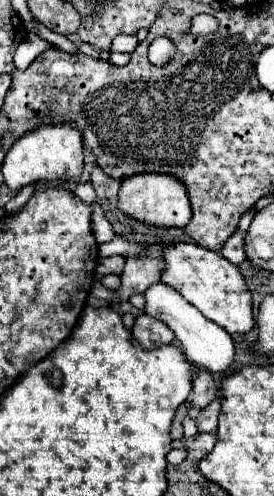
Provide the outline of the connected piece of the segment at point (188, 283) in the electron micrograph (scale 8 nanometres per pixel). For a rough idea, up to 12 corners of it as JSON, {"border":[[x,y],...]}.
{"border":[[190,242],[166,248],[162,282],[228,334],[252,330],[240,268]]}

